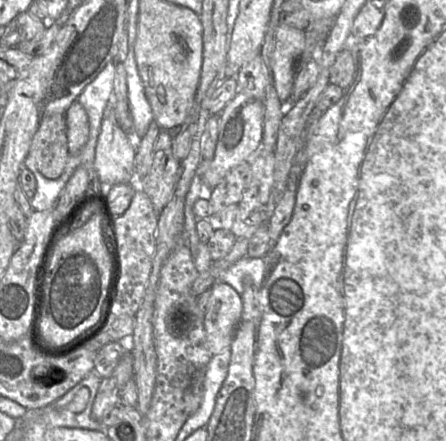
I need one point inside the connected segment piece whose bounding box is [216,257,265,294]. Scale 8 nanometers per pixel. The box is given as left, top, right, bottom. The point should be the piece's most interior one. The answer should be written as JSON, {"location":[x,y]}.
{"location":[248,271]}

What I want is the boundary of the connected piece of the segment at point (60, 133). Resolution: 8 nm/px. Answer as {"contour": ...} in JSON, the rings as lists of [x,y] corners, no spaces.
{"contour":[[[64,114],[43,118],[28,153],[28,156],[36,159],[39,172],[48,179],[58,179],[67,165],[69,155]]]}

